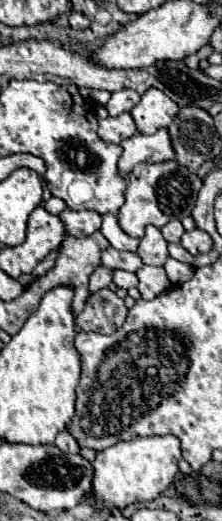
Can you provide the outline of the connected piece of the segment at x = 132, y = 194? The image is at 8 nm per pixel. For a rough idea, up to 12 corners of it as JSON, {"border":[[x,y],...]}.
{"border":[[179,161],[139,163],[119,225],[143,237],[191,215],[203,181]]}

